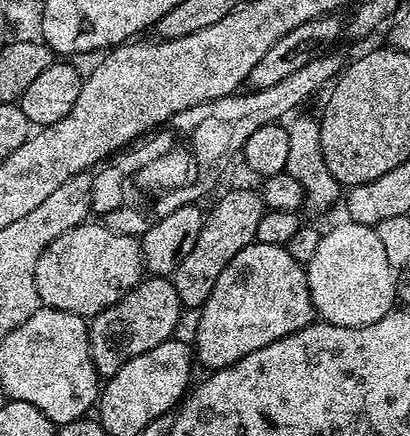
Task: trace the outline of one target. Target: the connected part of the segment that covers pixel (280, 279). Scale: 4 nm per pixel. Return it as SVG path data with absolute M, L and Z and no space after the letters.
M254 242L246 245L226 269L222 269L218 281L214 281L214 289L210 289L210 297L204 306L199 308L200 320L196 323L196 343L194 355L204 369L229 367L242 357L254 353L254 349L262 349L298 329L313 322L314 310L311 293L307 283L308 273L305 264L294 261L287 247L278 245L262 245Z

